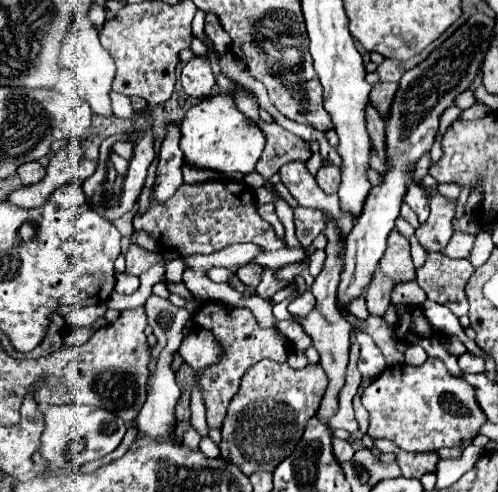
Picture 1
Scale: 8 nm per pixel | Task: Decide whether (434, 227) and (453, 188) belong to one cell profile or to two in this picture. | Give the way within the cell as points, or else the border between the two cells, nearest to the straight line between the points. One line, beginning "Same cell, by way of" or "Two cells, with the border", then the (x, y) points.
Two cells, with the border (436, 190), (440, 195), (444, 196), (444, 199), (446, 201), (449, 201), (450, 203), (455, 202)

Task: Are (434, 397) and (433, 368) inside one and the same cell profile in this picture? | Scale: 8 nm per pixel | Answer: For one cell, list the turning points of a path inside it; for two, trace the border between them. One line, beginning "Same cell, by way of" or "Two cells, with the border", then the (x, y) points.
Same cell, by way of (427, 383)

